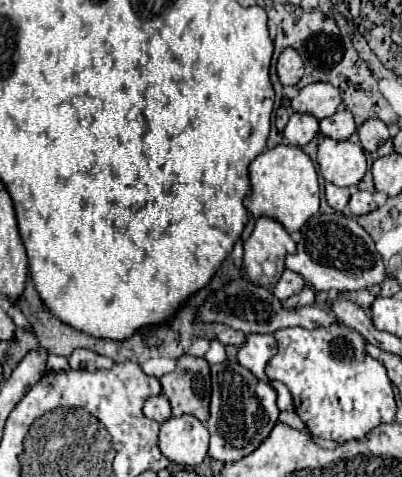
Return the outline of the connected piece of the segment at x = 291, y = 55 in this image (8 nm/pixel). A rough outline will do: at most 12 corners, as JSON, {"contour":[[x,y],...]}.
{"contour":[[282,51],[276,69],[282,85],[296,85],[304,75],[302,57]]}

